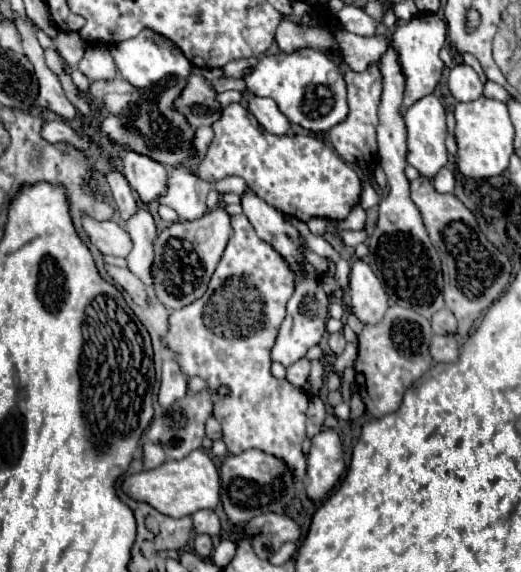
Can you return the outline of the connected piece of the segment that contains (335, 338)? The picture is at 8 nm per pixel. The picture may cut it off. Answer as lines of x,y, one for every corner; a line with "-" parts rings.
341,332
329,336
329,348
331,348
331,352
333,352
335,356
339,356
339,354
345,350
345,344
347,344
347,340
343,338

